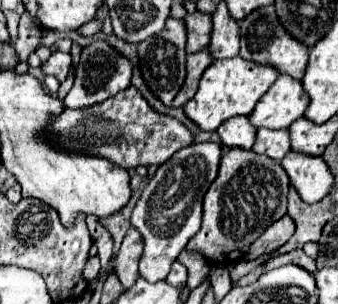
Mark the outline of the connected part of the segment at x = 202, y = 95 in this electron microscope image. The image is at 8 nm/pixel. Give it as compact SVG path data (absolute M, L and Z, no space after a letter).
M238 56L214 60L208 66L208 70L204 70L200 78L200 86L194 98L184 106L184 110L202 130L216 130L224 120L236 114L250 114L256 102L262 98L262 94L278 78L278 74L280 72L276 72L274 66L268 66L268 64L264 66L260 62L248 62Z

